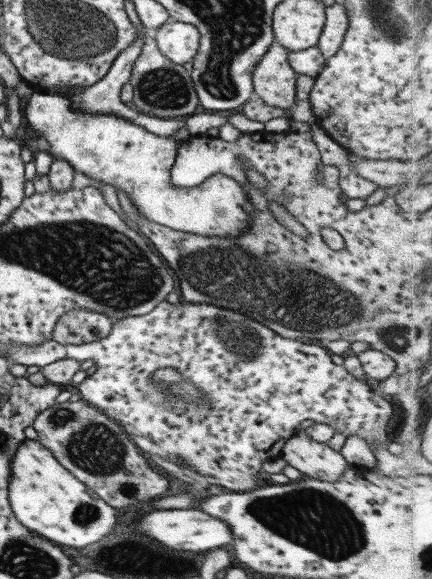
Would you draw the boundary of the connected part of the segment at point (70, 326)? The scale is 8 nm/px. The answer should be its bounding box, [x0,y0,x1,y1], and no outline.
[52,308,115,345]

